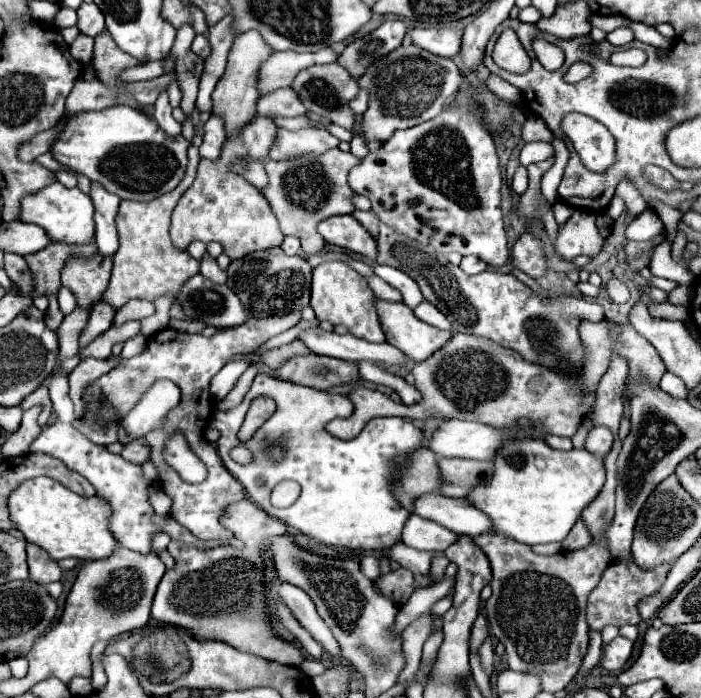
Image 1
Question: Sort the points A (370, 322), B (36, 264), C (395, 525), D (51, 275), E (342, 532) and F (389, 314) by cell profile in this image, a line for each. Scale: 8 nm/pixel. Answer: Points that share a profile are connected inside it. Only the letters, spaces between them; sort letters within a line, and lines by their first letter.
A
B D
C E
F

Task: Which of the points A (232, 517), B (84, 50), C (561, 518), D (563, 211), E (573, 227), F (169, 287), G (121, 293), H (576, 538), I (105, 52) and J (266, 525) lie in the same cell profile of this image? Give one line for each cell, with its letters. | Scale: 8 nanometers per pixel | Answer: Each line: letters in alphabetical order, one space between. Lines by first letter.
A J
B
C
D
E
F G
H
I

